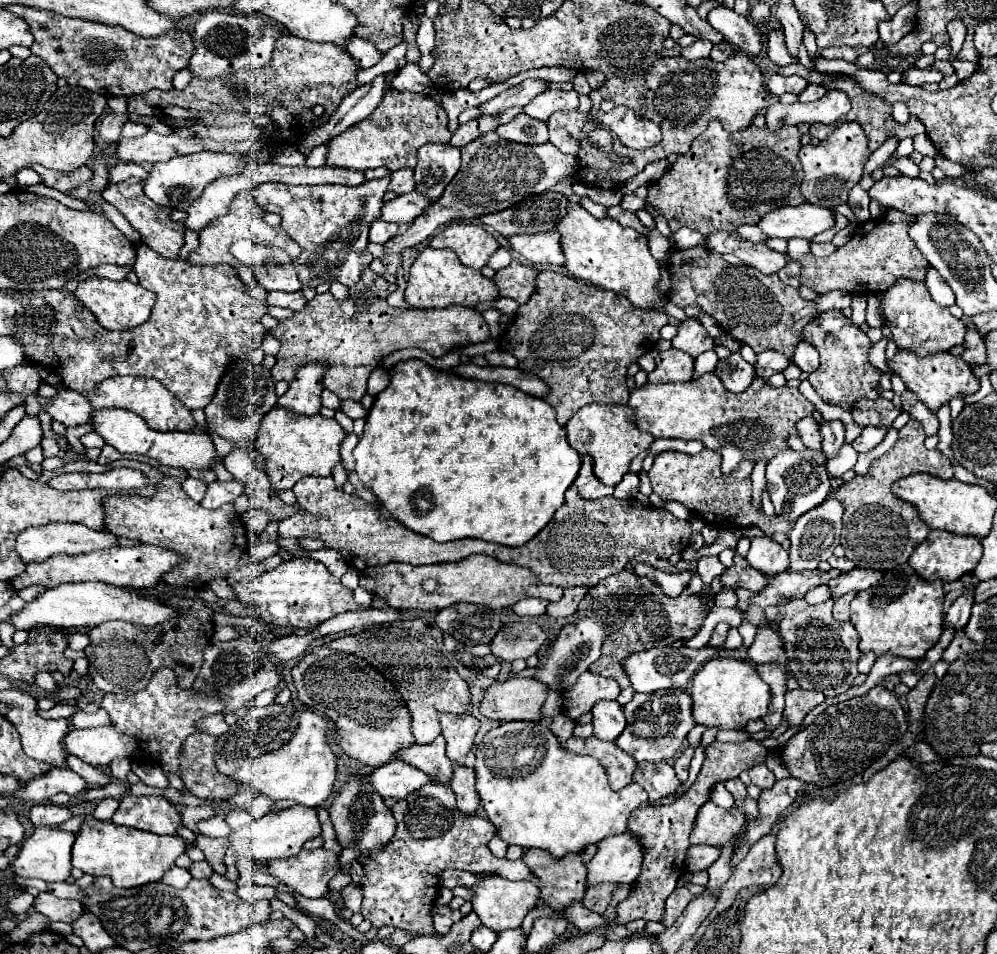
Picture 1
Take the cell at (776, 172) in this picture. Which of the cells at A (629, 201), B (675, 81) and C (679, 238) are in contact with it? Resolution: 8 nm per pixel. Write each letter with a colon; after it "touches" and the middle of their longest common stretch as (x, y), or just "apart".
A: touches (647, 195)
B: touches (705, 129)
C: touches (692, 229)

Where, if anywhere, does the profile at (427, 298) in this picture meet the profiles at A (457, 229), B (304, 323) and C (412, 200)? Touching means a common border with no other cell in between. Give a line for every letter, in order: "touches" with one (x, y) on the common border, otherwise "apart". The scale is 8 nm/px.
A: touches (455, 254)
B: touches (443, 307)
C: apart

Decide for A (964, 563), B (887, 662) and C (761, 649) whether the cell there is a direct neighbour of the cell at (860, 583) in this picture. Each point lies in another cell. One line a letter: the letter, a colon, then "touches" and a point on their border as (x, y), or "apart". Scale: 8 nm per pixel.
A: apart
B: apart
C: apart

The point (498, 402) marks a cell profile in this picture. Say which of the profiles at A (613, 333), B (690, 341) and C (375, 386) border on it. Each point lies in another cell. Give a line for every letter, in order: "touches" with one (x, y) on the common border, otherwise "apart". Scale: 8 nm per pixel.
A: touches (554, 409)
B: apart
C: touches (388, 384)

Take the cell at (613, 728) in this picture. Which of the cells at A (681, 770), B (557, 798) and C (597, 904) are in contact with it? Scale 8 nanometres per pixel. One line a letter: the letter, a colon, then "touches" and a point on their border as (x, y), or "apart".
A: apart
B: apart
C: apart

